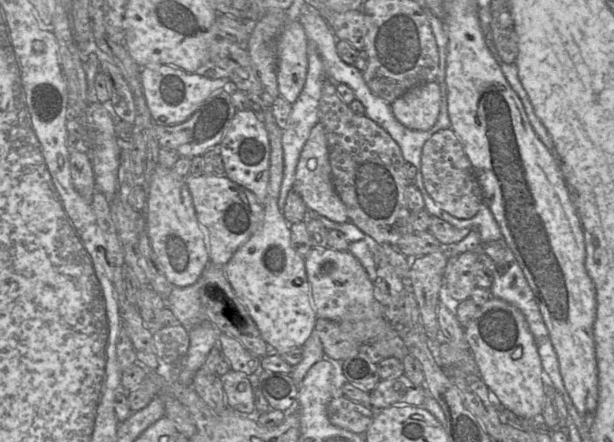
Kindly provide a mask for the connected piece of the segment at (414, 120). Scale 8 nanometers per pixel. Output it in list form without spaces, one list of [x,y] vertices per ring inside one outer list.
[[[436,81],[419,84],[391,103],[395,118],[411,130],[426,131],[436,123],[441,104]]]

